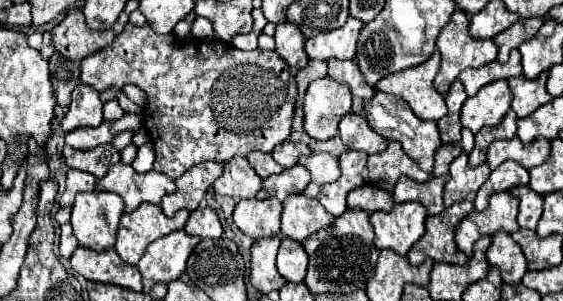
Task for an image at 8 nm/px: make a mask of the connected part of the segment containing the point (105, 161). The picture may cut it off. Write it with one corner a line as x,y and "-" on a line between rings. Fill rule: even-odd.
111,143
98,146
92,151
78,151
78,149
72,149
66,145
62,155
64,155
68,167
92,173
96,179
104,177
104,173
108,171
106,169
108,165
120,161
120,153
112,147
-
104,153
108,153
108,155
104,155

